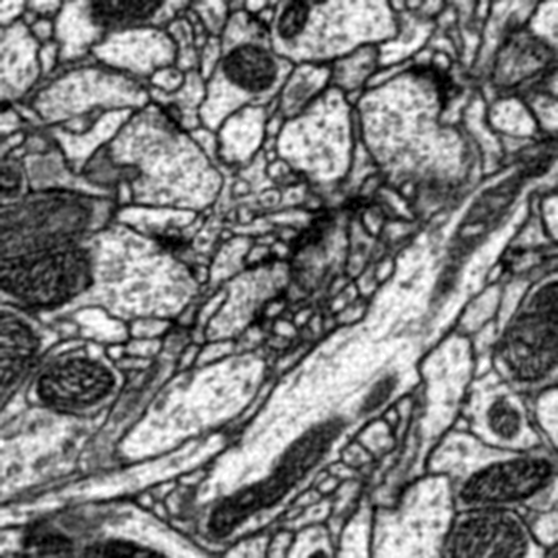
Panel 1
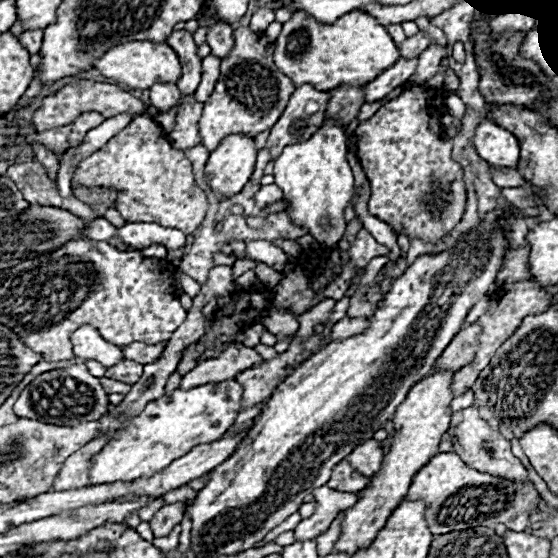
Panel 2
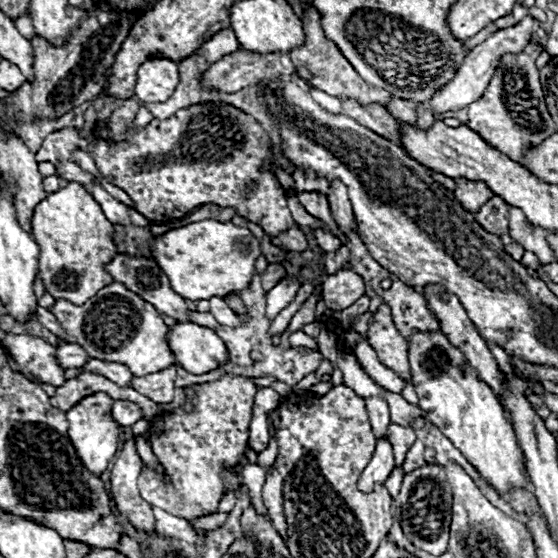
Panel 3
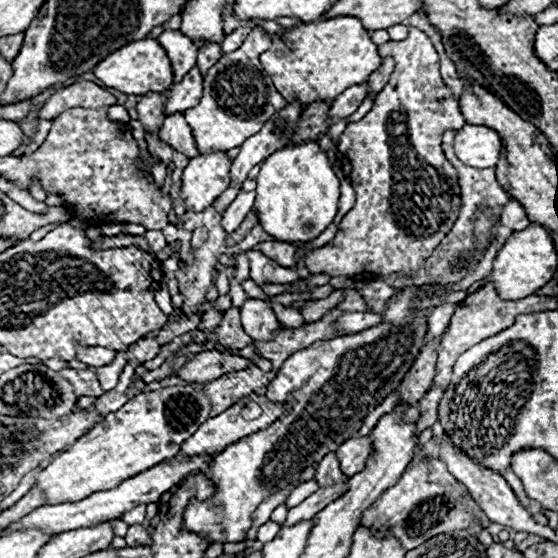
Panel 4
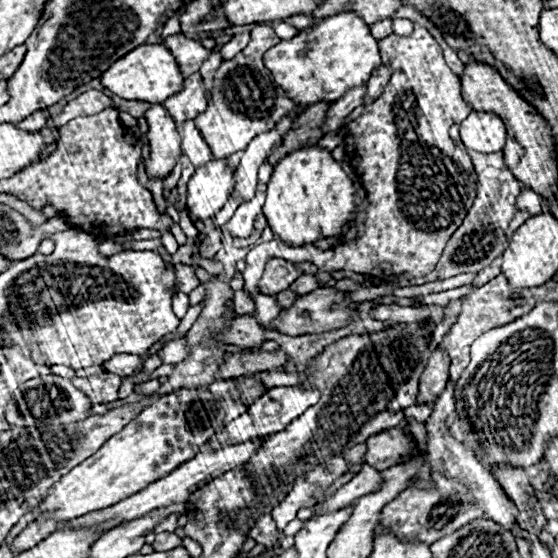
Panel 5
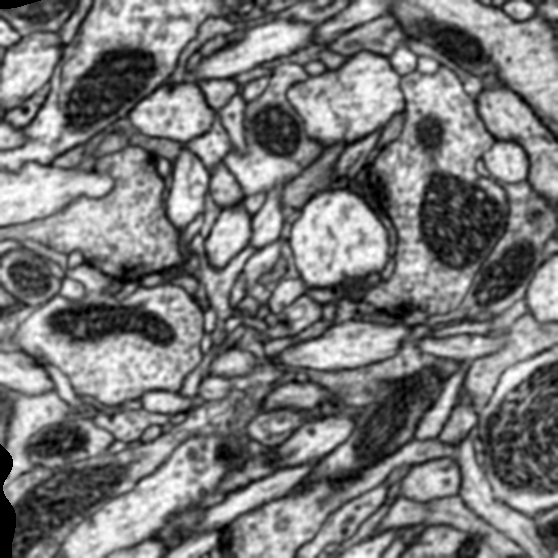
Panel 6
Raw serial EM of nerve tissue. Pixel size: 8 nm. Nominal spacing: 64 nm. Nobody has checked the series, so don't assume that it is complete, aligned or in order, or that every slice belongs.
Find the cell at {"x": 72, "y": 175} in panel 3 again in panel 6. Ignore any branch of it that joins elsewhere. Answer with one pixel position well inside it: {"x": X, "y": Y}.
{"x": 397, "y": 124}

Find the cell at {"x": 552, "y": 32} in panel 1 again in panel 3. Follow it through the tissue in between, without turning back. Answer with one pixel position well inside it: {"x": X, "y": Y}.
{"x": 63, "y": 18}

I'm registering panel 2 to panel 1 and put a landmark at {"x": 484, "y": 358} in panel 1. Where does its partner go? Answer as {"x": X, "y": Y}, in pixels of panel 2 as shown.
{"x": 471, "y": 387}

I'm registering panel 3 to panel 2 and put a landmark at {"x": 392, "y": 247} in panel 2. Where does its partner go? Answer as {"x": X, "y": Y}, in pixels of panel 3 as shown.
{"x": 264, "y": 180}

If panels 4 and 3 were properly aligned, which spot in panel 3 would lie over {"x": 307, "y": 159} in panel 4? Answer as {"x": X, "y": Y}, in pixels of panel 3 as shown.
{"x": 178, "y": 252}

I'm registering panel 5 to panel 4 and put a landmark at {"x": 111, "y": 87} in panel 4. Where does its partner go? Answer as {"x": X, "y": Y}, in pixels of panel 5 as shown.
{"x": 116, "y": 93}

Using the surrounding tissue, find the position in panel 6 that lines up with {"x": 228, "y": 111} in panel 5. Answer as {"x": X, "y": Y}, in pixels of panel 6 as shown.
{"x": 253, "y": 146}

